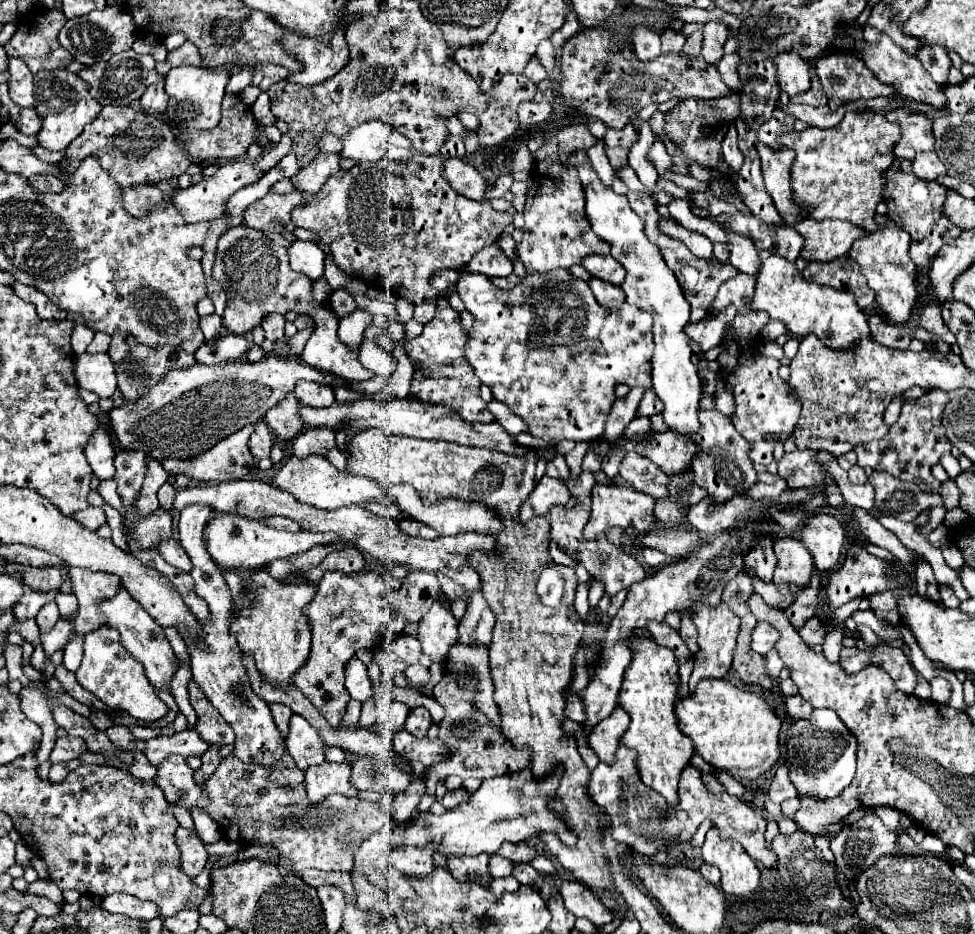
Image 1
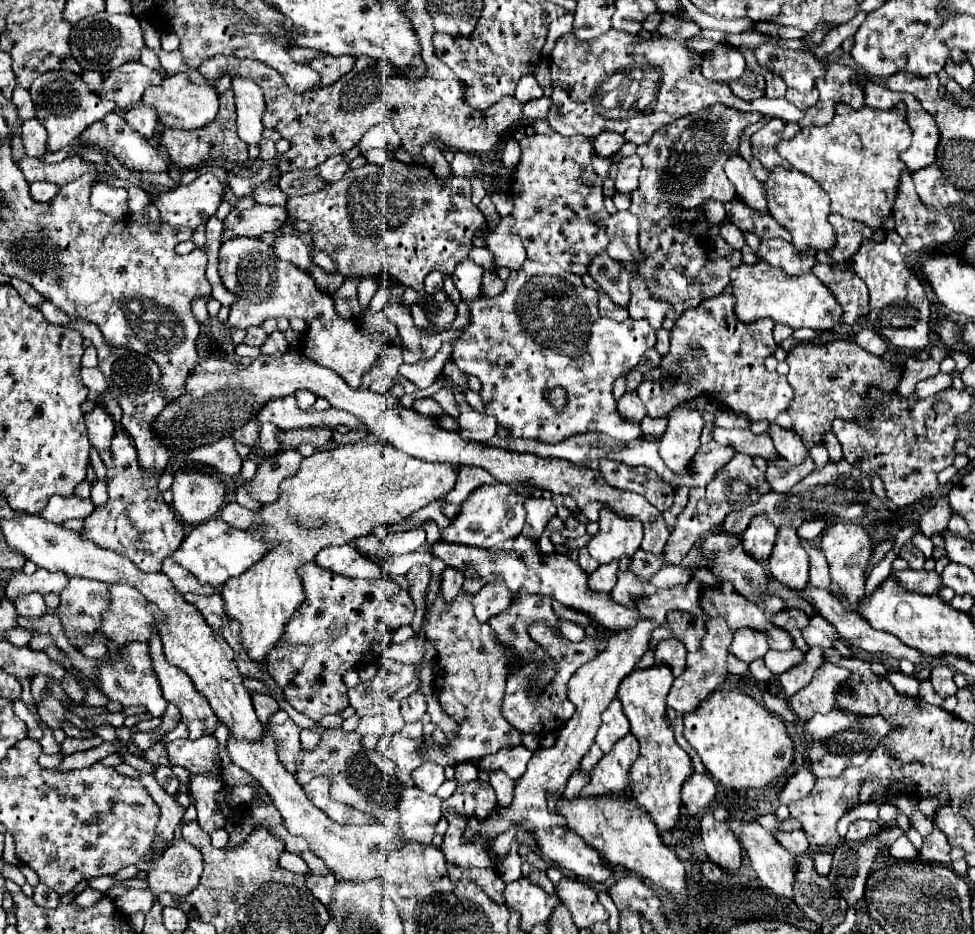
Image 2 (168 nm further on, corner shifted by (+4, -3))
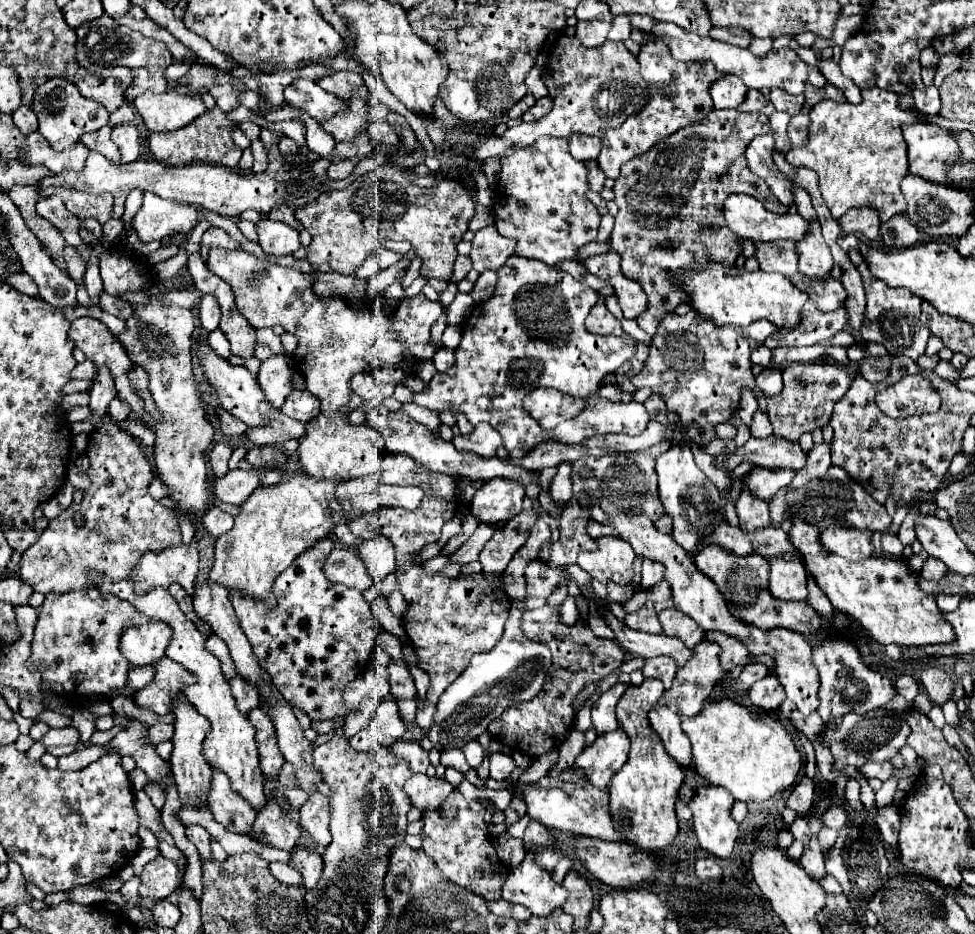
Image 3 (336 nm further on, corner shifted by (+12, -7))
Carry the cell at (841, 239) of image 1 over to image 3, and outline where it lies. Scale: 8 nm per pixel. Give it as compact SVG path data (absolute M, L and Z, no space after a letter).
M854 207L842 219L840 225L846 235L864 233L864 239L876 239L880 235L880 217L874 207Z

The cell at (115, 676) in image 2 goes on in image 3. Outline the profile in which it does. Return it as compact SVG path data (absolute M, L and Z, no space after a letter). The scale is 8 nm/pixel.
M162 657L156 665L156 675L152 683L148 683L144 689L134 693L134 701L140 707L146 707L158 715L166 715L174 709L174 701L186 701L186 695L182 693L182 685L192 685L194 677L182 669L182 665L170 661L168 657Z

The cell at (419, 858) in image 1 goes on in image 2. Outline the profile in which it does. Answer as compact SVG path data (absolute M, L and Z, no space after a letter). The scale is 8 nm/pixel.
M418 787L404 789L398 805L402 837L396 843L396 847L402 847L410 841L430 845L432 837L436 835L436 823L442 815L440 803L440 799L436 799L434 795L426 795Z

